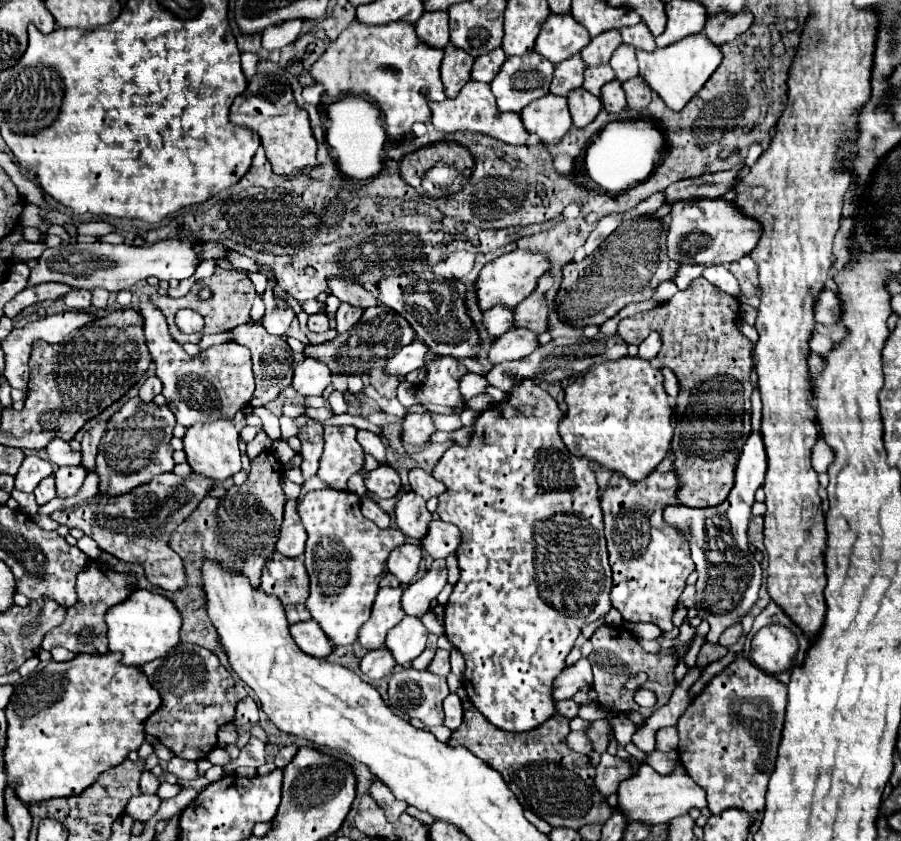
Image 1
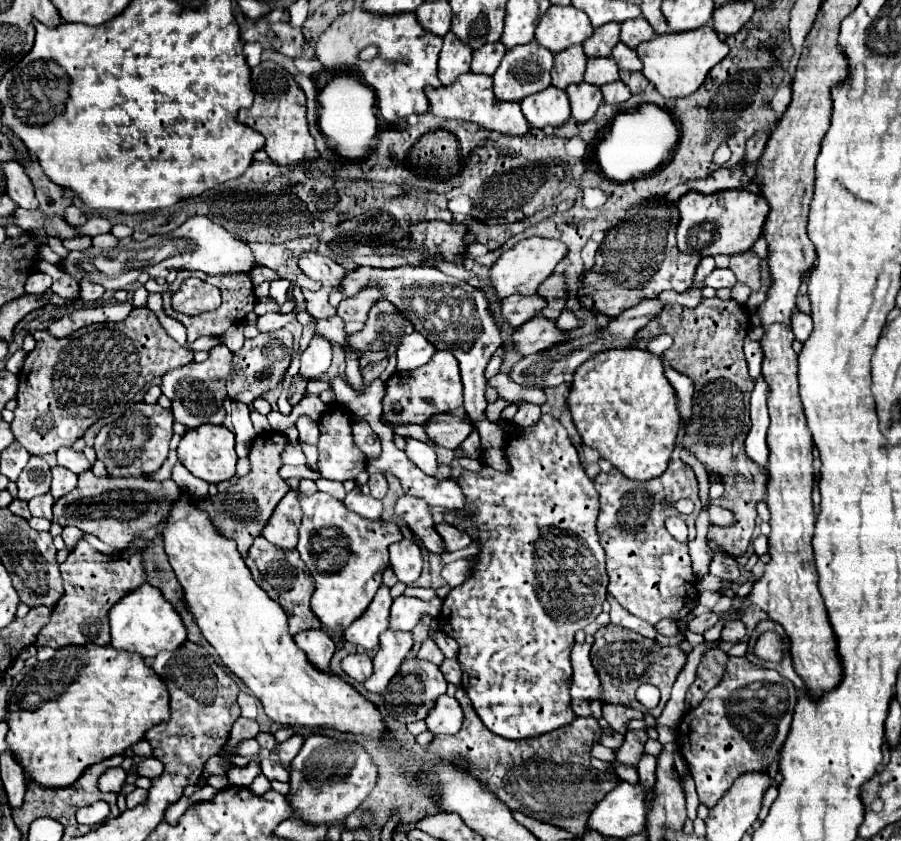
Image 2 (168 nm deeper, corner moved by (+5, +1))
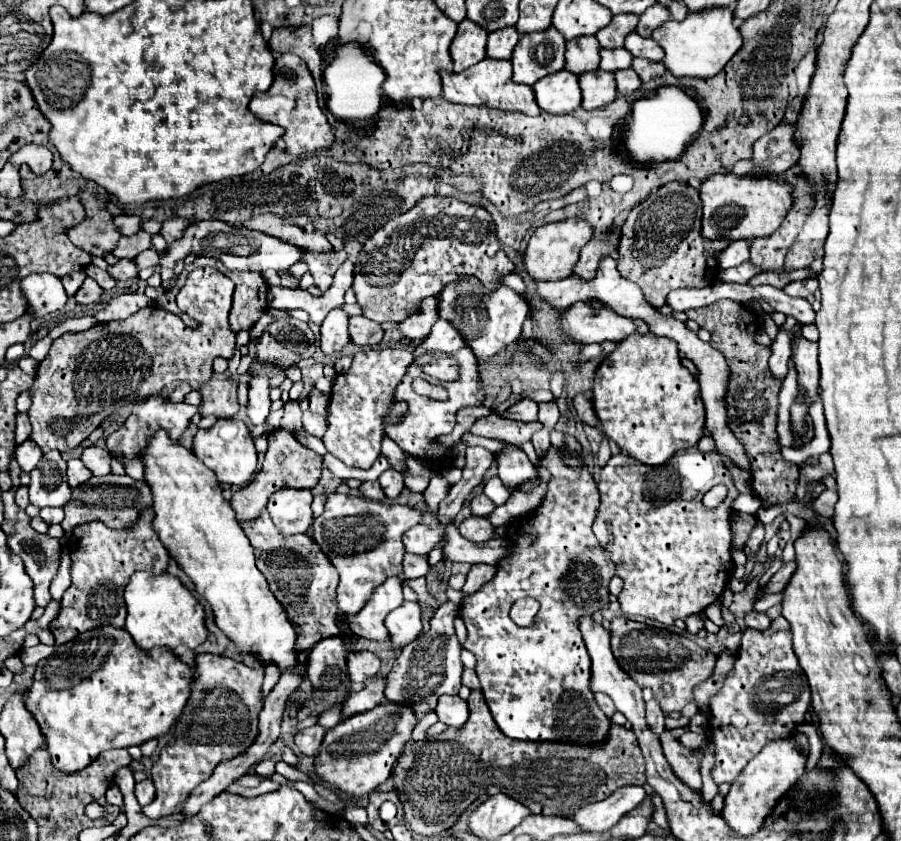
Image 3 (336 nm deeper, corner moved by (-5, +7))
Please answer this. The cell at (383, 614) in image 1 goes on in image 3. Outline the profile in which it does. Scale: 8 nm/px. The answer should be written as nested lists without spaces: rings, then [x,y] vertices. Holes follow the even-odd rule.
[[[390,577],[386,583],[382,583],[376,591],[374,597],[366,603],[366,609],[362,613],[356,613],[354,617],[348,619],[350,629],[364,639],[372,641],[386,641],[388,639],[388,629],[384,625],[386,615],[402,605],[402,579],[400,577]]]

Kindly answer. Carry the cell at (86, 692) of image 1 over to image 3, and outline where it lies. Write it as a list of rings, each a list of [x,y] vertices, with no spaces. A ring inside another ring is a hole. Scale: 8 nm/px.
[[[110,625],[94,631],[100,633],[88,639],[76,637],[56,647],[52,657],[38,663],[32,687],[26,693],[26,709],[30,709],[32,717],[38,721],[46,739],[46,751],[50,753],[54,767],[62,773],[82,771],[108,749],[132,747],[166,735],[190,697],[188,683],[192,679],[192,669],[170,649],[158,647],[142,651],[134,645],[132,637],[124,629],[114,629]]]

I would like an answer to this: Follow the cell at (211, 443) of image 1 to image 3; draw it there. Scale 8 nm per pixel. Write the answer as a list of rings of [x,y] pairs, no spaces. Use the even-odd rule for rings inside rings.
[[[218,419],[210,429],[198,429],[192,443],[192,453],[216,473],[220,483],[244,485],[256,471],[256,449],[248,427],[240,419]]]

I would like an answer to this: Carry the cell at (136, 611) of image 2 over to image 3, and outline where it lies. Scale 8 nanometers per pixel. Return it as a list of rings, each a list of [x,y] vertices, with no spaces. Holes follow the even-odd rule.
[[[136,571],[124,591],[126,601],[126,625],[124,629],[134,637],[134,643],[140,649],[152,647],[170,647],[176,649],[184,645],[196,649],[206,641],[208,631],[204,627],[204,607],[192,597],[192,593],[170,573],[150,575],[146,571]]]

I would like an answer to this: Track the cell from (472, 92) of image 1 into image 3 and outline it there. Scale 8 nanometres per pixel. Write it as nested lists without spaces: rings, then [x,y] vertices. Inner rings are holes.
[[[484,59],[470,69],[462,73],[440,73],[442,79],[442,97],[450,103],[460,105],[486,105],[490,109],[502,109],[502,111],[518,111],[530,117],[538,117],[542,111],[538,109],[534,101],[534,91],[528,85],[514,85],[512,83],[512,63],[510,61],[494,61]]]

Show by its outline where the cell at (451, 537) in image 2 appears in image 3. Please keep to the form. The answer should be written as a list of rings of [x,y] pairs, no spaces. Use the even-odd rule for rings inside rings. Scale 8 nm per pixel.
[[[468,517],[458,525],[458,531],[464,539],[474,543],[486,543],[494,535],[494,527],[484,517]]]

